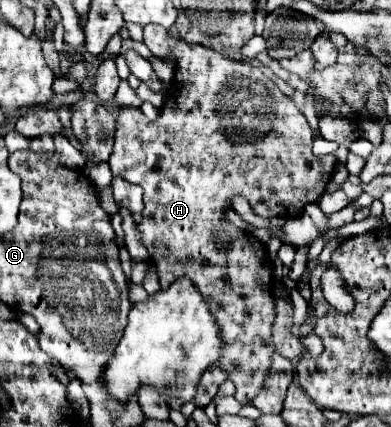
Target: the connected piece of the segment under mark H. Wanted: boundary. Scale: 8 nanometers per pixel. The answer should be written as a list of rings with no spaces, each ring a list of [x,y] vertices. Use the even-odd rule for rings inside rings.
[[[150,25],[150,27],[144,27],[144,43],[146,43],[146,47],[156,55],[156,57],[164,57],[164,55],[168,55],[168,53],[174,53],[176,55],[176,59],[174,59],[174,65],[176,65],[176,69],[174,69],[174,77],[168,85],[168,93],[166,93],[166,99],[164,99],[164,106],[162,107],[162,110],[160,111],[160,115],[156,121],[146,121],[146,117],[140,113],[140,109],[136,109],[136,107],[124,107],[122,111],[120,111],[120,115],[118,115],[118,119],[116,119],[116,141],[114,141],[114,153],[112,153],[112,157],[110,157],[110,169],[112,169],[112,173],[114,175],[120,175],[120,177],[124,177],[124,179],[128,179],[130,183],[136,183],[136,185],[140,185],[142,189],[144,190],[144,195],[143,195],[143,201],[144,201],[144,210],[142,213],[142,221],[140,224],[137,224],[137,229],[141,235],[141,240],[144,246],[152,253],[149,253],[150,260],[154,263],[155,267],[157,267],[157,274],[159,276],[160,280],[160,285],[166,284],[167,286],[170,286],[172,284],[172,281],[174,279],[178,279],[178,277],[188,277],[192,283],[194,283],[194,287],[200,291],[200,295],[204,297],[204,301],[206,301],[206,305],[208,305],[208,309],[212,311],[212,315],[216,317],[216,325],[218,325],[218,329],[220,329],[220,337],[222,337],[222,341],[224,341],[224,349],[222,349],[222,355],[220,355],[220,359],[202,375],[202,379],[200,379],[200,383],[198,383],[198,391],[196,391],[196,395],[194,395],[194,403],[196,403],[196,407],[206,407],[208,403],[212,403],[212,399],[214,399],[214,395],[216,395],[216,391],[218,391],[218,385],[220,383],[223,383],[225,380],[230,379],[230,381],[234,381],[234,385],[236,385],[236,399],[240,401],[240,403],[248,403],[250,399],[254,399],[258,393],[260,393],[260,389],[263,388],[264,381],[268,377],[266,369],[268,369],[268,365],[270,365],[270,355],[272,355],[272,333],[270,333],[270,329],[272,329],[272,323],[274,323],[274,317],[276,317],[276,301],[274,301],[274,279],[272,279],[272,265],[268,265],[268,253],[266,253],[266,247],[264,245],[260,245],[256,239],[252,239],[252,237],[248,237],[248,235],[244,235],[244,237],[234,237],[234,241],[230,241],[230,245],[228,247],[224,247],[224,243],[222,241],[216,241],[216,237],[214,237],[214,230],[219,230],[220,228],[224,227],[224,213],[230,209],[230,203],[232,203],[232,197],[236,197],[236,195],[242,195],[242,197],[246,197],[248,199],[248,203],[250,203],[250,207],[252,207],[252,211],[256,213],[256,215],[260,215],[260,217],[266,217],[266,219],[270,219],[270,217],[298,217],[298,215],[302,215],[302,211],[304,211],[304,205],[308,205],[308,203],[316,203],[320,197],[322,197],[322,193],[326,191],[326,185],[328,185],[328,181],[332,179],[332,173],[334,173],[334,165],[336,165],[336,159],[334,159],[334,155],[324,155],[324,157],[320,156],[315,156],[313,151],[312,151],[312,141],[314,141],[314,129],[310,127],[310,125],[306,125],[306,119],[302,117],[302,113],[294,107],[294,101],[292,99],[288,99],[278,87],[270,87],[270,85],[274,85],[274,83],[270,83],[270,79],[264,75],[264,71],[262,69],[256,69],[256,67],[250,67],[248,63],[238,63],[238,61],[230,61],[230,59],[226,59],[226,57],[222,57],[222,55],[218,55],[216,51],[212,51],[212,49],[208,49],[208,47],[202,47],[202,45],[188,45],[188,43],[182,43],[180,39],[176,39],[176,37],[170,37],[168,35],[168,31],[162,31],[162,27],[158,27],[158,25]],[[178,87],[186,87],[186,95],[182,95],[182,91],[178,91]],[[222,119],[237,119],[234,121],[234,132],[230,132],[230,134],[235,134],[235,135],[241,135],[243,134],[249,134],[249,135],[254,135],[254,136],[249,136],[249,135],[244,135],[243,138],[237,138],[236,136],[233,135],[233,137],[228,137],[228,141],[226,143],[220,143],[222,139],[226,139],[226,131],[222,129]],[[212,137],[216,137],[216,143],[210,143],[210,139]],[[161,249],[164,249],[165,252],[167,253],[172,253],[172,266],[168,266],[168,264],[163,264],[163,257],[165,257],[163,251]],[[258,263],[266,263],[266,271],[254,271],[254,267],[258,267]]]

